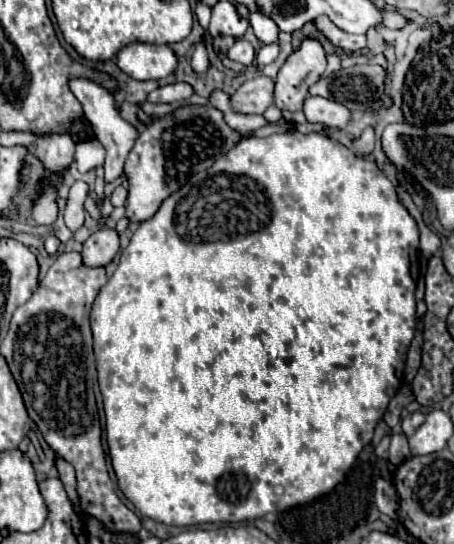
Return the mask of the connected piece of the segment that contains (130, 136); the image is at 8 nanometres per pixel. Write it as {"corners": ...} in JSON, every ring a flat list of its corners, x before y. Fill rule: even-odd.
{"corners":[[73,79,71,83,71,91,75,93,75,97,81,101,83,111,87,121,91,123,91,129,95,133,95,139,105,147,107,151,107,161,105,161,105,179,113,181,123,173,123,163,127,159,127,153,131,151,131,147,135,145,135,139,139,135,139,129,131,123,127,123,115,107,115,99,109,91,105,91,101,85,89,81,89,79]]}

